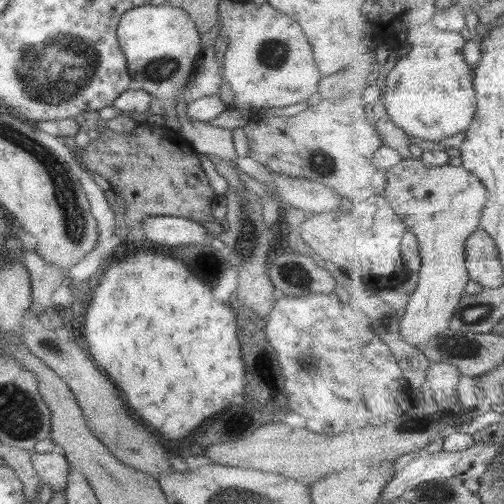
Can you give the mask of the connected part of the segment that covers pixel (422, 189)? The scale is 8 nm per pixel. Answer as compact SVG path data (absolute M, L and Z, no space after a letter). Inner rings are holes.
M405 158L387 170L377 189L419 241L422 257L419 281L401 315L403 339L417 347L451 327L451 318L471 279L466 266L467 241L481 227L489 190L474 172L463 166L447 164L431 168L421 159Z

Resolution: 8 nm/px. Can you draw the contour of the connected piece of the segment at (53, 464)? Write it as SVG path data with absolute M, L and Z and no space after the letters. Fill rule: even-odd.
M58 449L33 453L30 461L34 472L38 478L48 484L53 491L58 491L66 487L67 475L71 468L67 466L67 460Z

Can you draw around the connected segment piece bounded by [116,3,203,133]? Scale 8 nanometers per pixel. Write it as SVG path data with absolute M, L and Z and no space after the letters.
M145 3L126 10L120 16L116 39L125 57L129 78L137 82L137 88L150 94L164 110L163 126L178 133L180 124L174 102L194 70L196 56L203 43L203 37L197 32L194 22L180 8L169 4L151 6Z

